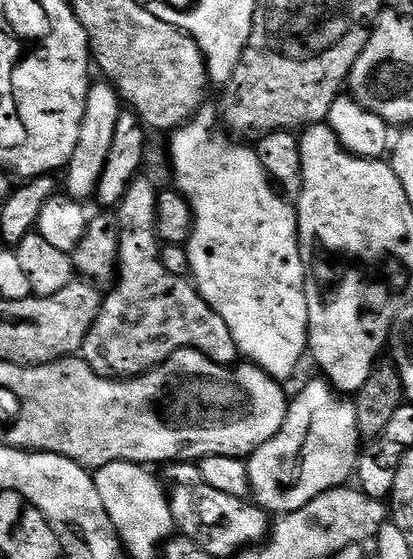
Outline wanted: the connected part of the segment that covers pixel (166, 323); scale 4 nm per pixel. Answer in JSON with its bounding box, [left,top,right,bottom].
[82,176,238,378]

